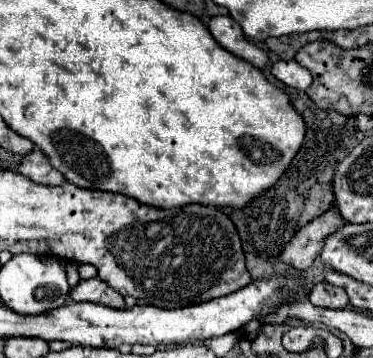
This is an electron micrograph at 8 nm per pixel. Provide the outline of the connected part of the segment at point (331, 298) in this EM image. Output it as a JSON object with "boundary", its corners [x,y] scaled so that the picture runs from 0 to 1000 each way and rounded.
{"boundary":[[[874,785],[847,791],[831,818],[831,846],[842,846],[847,858],[879,858],[879,863],[922,863],[933,858],[933,824],[917,802],[885,796]]]}

